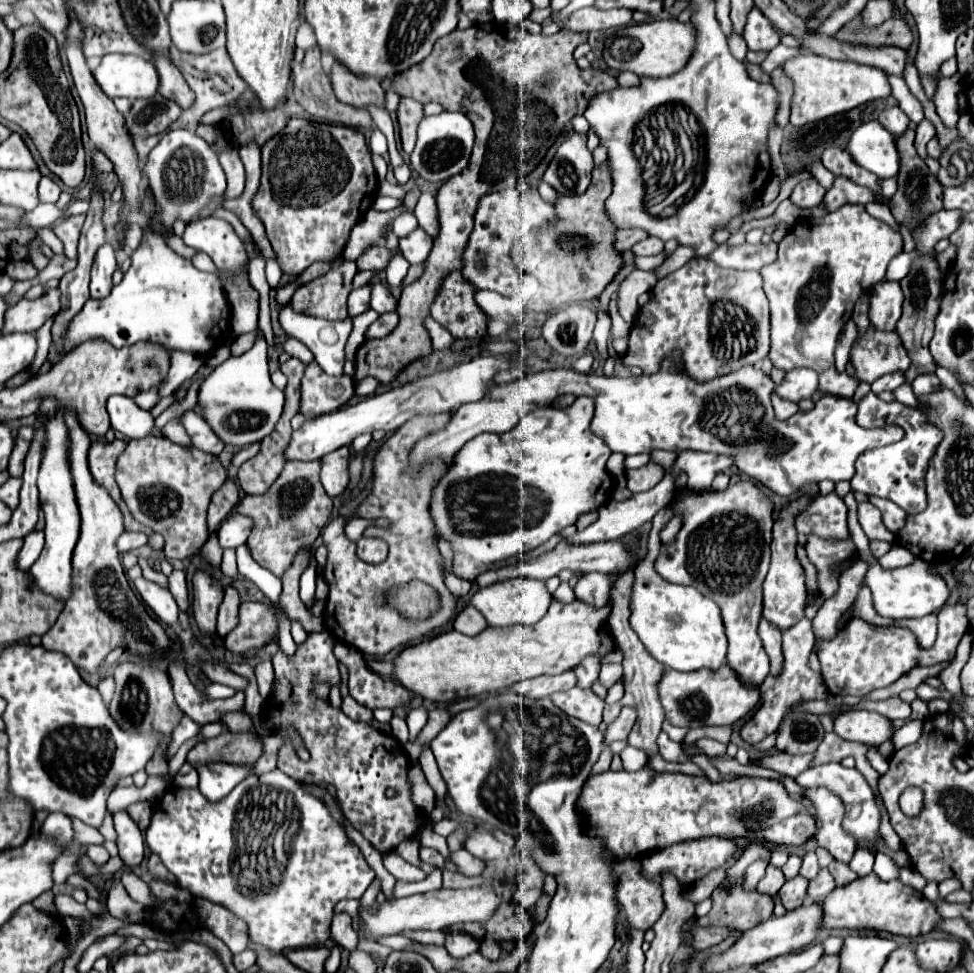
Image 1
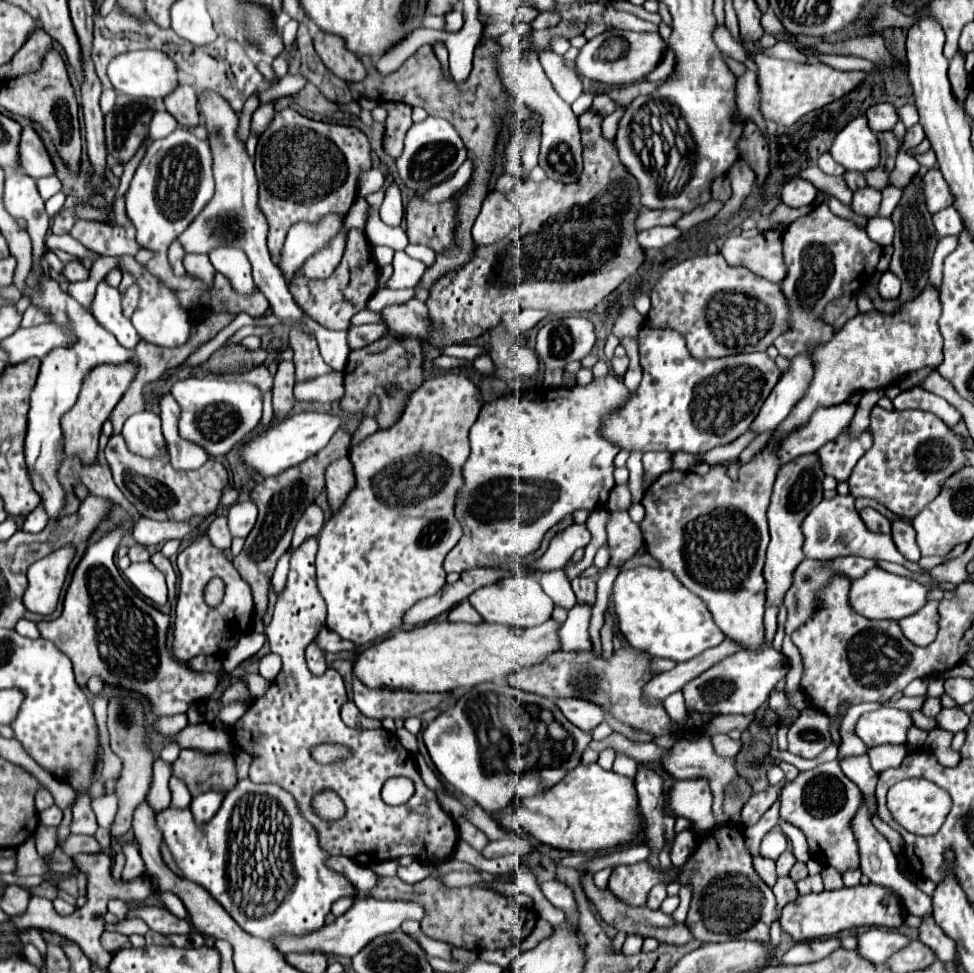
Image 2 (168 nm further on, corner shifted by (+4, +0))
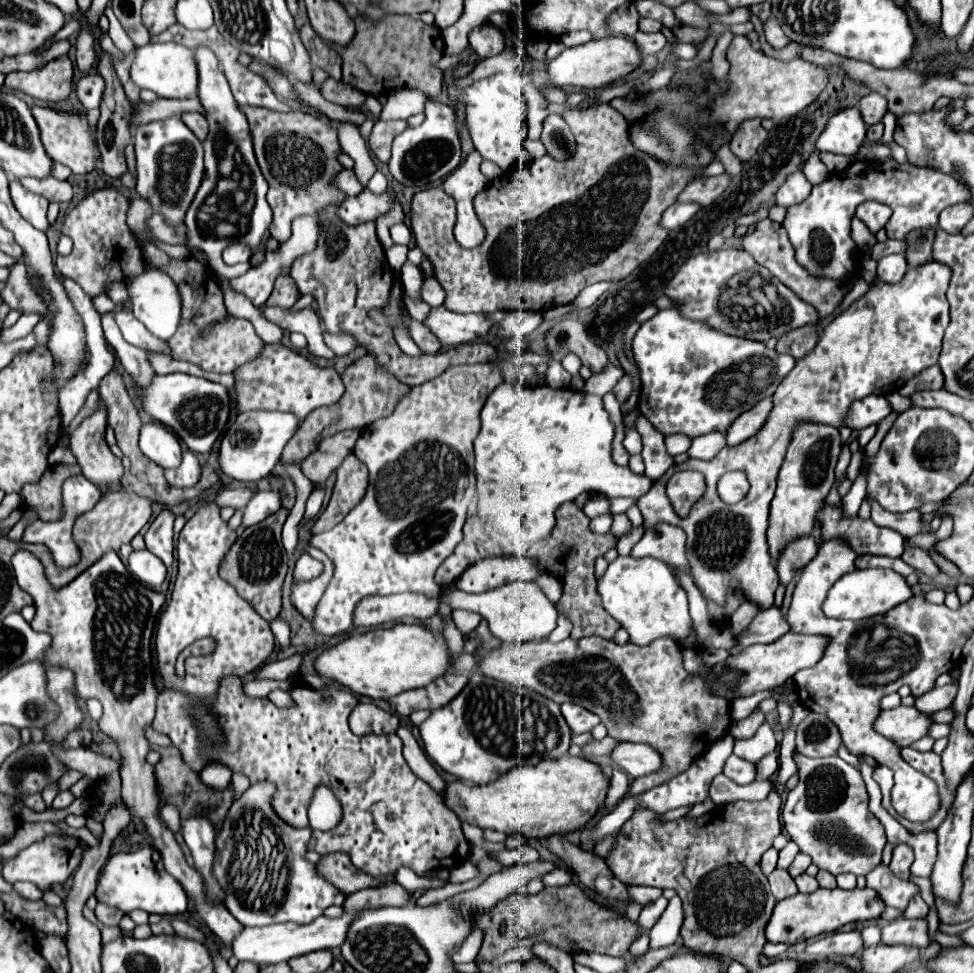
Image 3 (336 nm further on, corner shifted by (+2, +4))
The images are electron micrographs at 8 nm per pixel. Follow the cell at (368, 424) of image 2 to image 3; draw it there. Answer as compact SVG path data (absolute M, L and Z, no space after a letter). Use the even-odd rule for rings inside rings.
M348 429L322 439L316 447L316 453L308 455L308 459L302 461L302 473L314 485L322 485L328 479L328 475L342 463L342 459L348 457L348 453L352 453L352 447L360 433L360 429Z

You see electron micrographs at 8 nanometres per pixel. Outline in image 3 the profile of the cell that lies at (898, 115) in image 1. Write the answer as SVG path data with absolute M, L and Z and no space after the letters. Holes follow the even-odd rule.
M870 93L870 95L860 99L858 109L860 109L860 115L862 115L866 125L878 123L882 119L884 111L886 111L886 99L882 95L878 95L878 93Z

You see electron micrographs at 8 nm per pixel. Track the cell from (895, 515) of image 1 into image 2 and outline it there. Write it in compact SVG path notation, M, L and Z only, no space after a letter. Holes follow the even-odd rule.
M902 519L892 521L892 539L894 539L898 551L908 561L920 559L920 551L918 551L918 545L916 545L916 533L914 533L914 527L908 521L902 521Z

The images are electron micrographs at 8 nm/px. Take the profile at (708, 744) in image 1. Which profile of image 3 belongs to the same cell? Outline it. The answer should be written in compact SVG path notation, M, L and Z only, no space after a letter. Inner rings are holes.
M756 707L746 719L740 719L740 721L736 721L736 723L730 727L730 735L736 737L736 739L752 737L752 735L756 733L756 729L760 727L762 721L764 721L764 713L760 711L760 707Z

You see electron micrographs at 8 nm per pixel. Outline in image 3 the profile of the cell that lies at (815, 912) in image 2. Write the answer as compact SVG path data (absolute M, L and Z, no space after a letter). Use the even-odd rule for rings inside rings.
M838 887L836 889L818 889L810 895L796 893L796 895L786 897L774 905L772 917L764 927L764 935L772 943L794 945L794 943L808 941L808 939L824 935L824 933L832 933L846 923L878 919L880 913L882 913L882 901L868 887L852 889L852 891L842 891Z

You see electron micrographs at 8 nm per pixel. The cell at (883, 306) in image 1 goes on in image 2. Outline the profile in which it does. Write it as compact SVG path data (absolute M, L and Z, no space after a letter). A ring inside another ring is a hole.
M884 271L880 285L878 285L878 293L882 299L896 299L900 295L900 281L898 277L894 277L894 273Z

